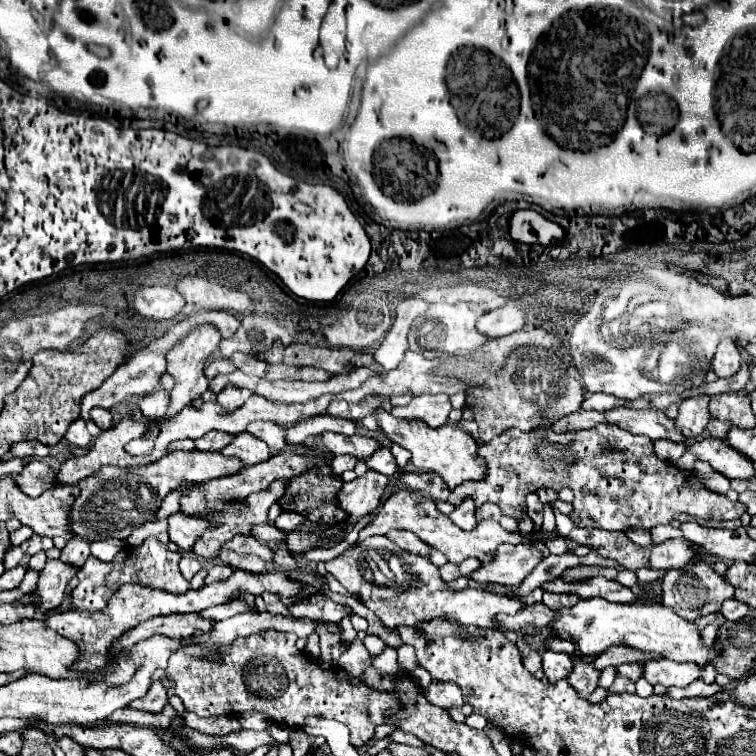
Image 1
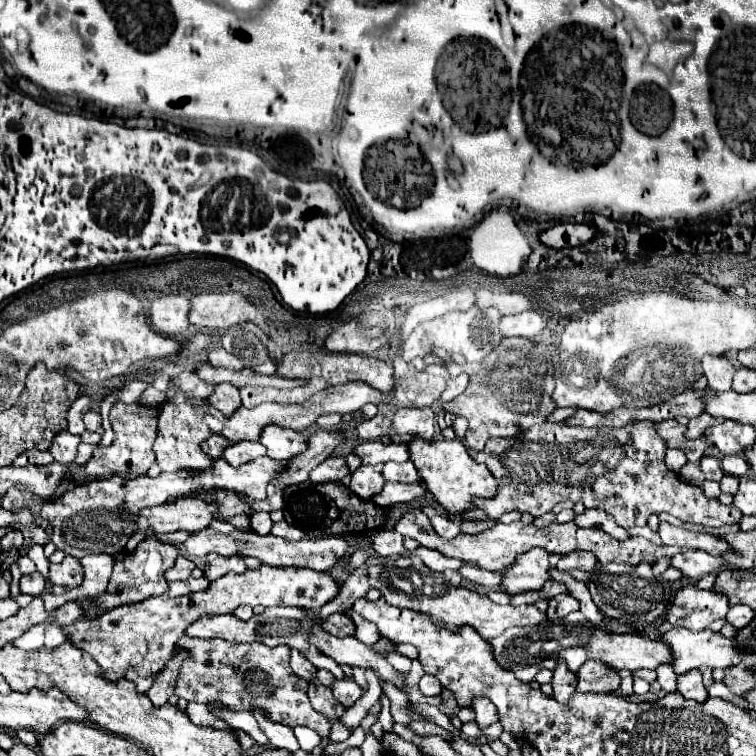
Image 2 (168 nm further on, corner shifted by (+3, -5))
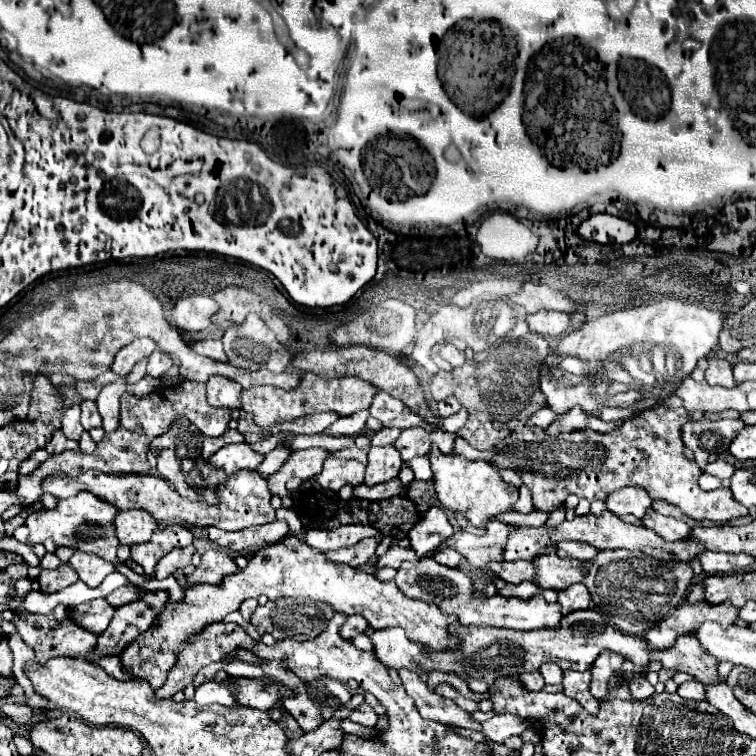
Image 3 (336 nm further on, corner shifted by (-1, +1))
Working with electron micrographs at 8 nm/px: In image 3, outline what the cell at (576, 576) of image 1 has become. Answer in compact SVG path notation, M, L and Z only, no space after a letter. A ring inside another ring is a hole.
M562 541L562 543L558 543L558 549L566 551L568 557L574 557L574 559L580 559L580 561L590 561L598 553L596 547L592 547L588 543L580 543L580 541Z

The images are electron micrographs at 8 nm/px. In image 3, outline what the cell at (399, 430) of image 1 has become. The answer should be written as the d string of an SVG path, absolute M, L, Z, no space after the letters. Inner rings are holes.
M438 447L428 453L434 471L436 495L444 509L462 513L470 519L474 527L484 527L484 523L502 511L510 511L518 499L518 489L508 485L500 473L488 461L468 461L460 455L444 455Z

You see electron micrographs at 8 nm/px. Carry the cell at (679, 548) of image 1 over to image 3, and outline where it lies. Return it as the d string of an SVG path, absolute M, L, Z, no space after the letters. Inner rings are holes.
M704 551L698 555L698 561L706 575L722 575L722 573L738 573L752 567L754 559L746 553L728 555L728 553L712 553Z

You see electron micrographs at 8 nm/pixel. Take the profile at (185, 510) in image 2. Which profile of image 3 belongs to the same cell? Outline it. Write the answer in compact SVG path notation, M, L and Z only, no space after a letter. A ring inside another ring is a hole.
M122 511L114 519L116 537L124 545L144 543L152 537L154 531L160 529L160 523L148 515L148 511Z

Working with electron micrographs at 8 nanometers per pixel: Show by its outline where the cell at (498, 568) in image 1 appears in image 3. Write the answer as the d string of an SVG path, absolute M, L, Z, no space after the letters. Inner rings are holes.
M626 549L600 551L592 561L560 559L556 553L542 553L532 563L536 563L536 585L556 591L568 589L574 583L586 585L598 611L620 631L638 637L644 637L656 623L660 623L660 619L664 619L664 615L684 603L688 585L692 585L694 579L688 563L652 559L640 551Z

